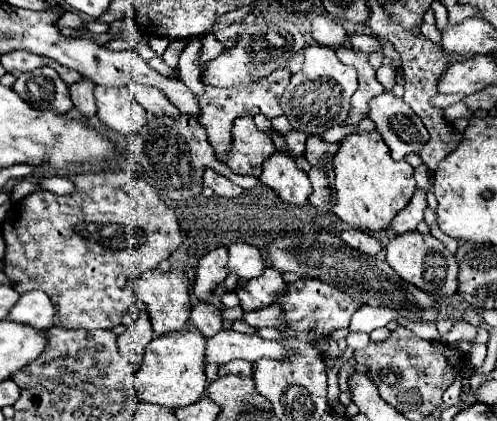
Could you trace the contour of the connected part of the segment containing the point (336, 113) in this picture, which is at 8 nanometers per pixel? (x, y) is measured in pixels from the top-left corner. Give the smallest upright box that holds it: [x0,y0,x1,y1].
[280,45,358,135]

